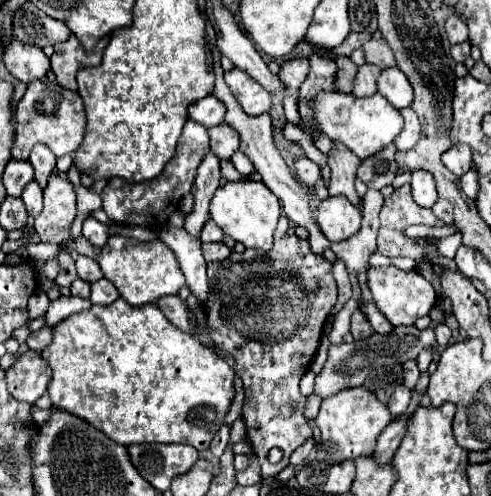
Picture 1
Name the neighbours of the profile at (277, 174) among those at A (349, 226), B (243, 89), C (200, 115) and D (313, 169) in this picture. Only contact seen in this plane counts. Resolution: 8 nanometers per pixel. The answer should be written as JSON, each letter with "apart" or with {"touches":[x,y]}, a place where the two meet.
{"A":{"touches":[322,232]},"B":{"touches":[237,100]},"C":{"touches":[223,103]},"D":{"touches":[299,180]}}

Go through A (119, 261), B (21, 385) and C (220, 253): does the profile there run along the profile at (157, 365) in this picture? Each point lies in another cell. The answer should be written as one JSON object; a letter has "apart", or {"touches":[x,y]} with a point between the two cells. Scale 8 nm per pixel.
{"A":{"touches":[136,305]},"B":{"touches":[49,367]},"C":"apart"}

